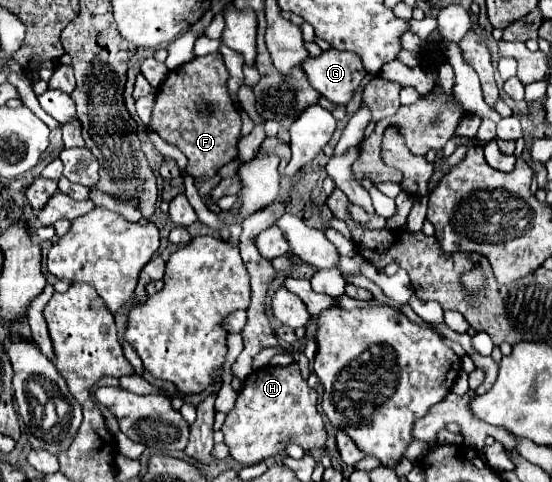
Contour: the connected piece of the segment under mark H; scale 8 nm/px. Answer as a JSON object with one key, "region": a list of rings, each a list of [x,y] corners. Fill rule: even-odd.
{"region":[[[297,363],[287,367],[269,365],[251,373],[251,377],[245,379],[233,411],[227,413],[223,435],[231,457],[241,465],[253,465],[271,455],[279,455],[289,443],[297,443],[305,451],[313,451],[321,449],[327,441],[323,417],[317,411],[317,391],[301,377]]]}

